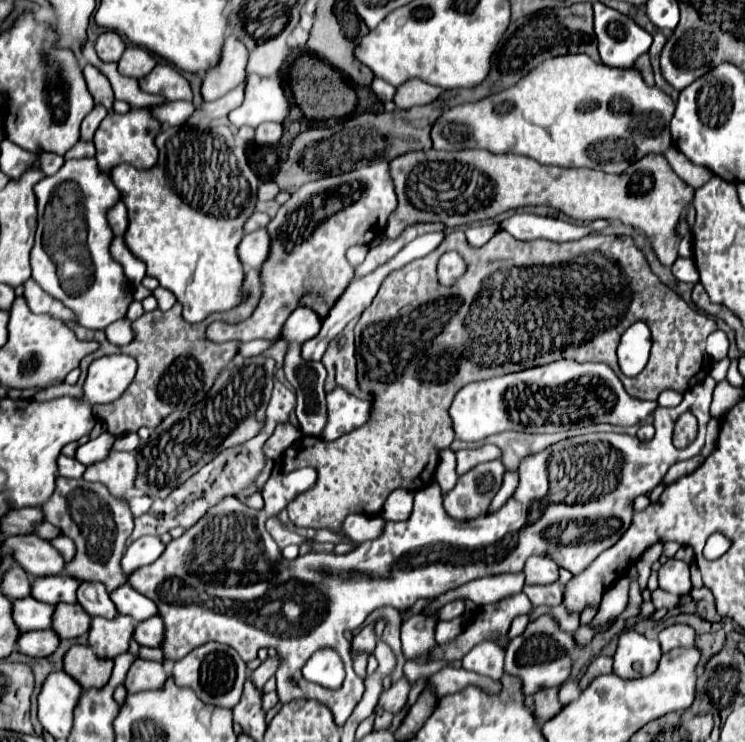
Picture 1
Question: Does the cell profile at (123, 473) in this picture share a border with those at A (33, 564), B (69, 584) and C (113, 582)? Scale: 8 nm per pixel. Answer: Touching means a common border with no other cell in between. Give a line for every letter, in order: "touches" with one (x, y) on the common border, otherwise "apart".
A: apart
B: apart
C: touches (106, 488)

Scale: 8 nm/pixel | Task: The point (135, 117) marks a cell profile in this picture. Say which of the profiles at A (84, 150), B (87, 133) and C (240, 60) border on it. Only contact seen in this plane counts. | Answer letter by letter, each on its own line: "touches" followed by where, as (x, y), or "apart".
A: touches (95, 149)
B: touches (98, 127)
C: apart

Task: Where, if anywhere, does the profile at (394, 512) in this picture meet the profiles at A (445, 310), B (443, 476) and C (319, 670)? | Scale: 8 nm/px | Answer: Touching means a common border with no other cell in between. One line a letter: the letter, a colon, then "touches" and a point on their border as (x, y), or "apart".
A: touches (390, 493)
B: apart
C: touches (408, 515)

